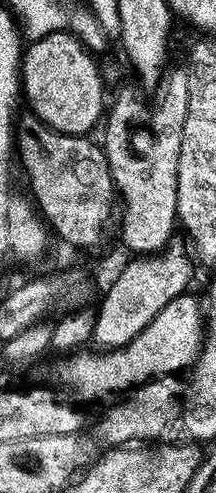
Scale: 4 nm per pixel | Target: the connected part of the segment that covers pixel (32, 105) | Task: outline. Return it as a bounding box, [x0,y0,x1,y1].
[20,29,106,136]

